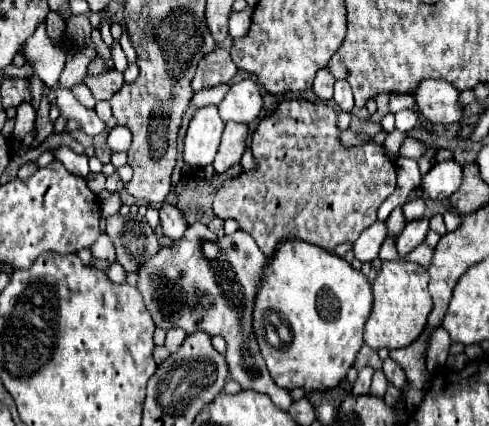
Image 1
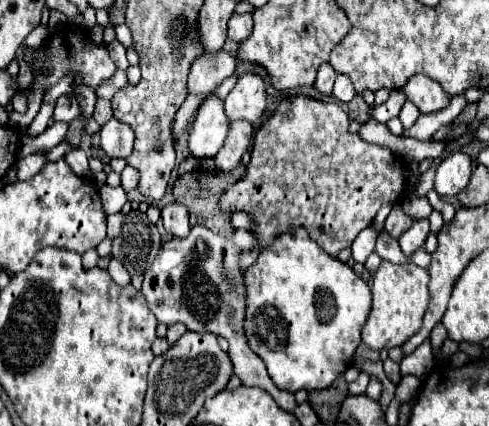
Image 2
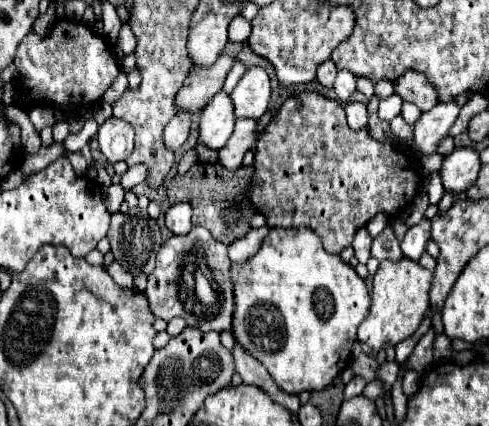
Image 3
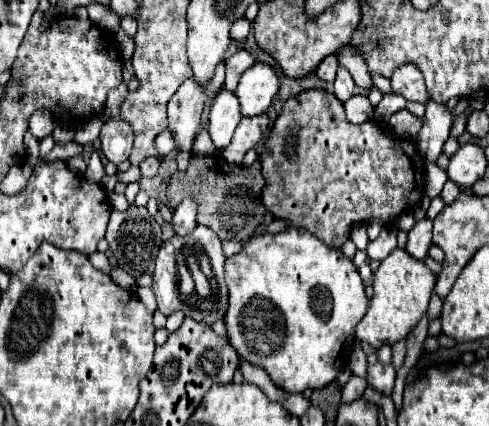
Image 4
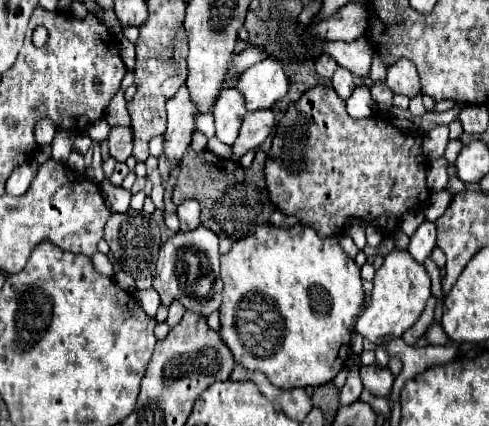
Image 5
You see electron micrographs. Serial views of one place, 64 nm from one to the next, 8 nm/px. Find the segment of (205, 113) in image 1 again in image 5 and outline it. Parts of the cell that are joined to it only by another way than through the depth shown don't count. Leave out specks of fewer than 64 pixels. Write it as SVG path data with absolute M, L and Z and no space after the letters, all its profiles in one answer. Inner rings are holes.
M224 88L220 98L214 104L214 124L216 124L216 138L228 146L234 144L242 118L246 114L244 98L236 88Z

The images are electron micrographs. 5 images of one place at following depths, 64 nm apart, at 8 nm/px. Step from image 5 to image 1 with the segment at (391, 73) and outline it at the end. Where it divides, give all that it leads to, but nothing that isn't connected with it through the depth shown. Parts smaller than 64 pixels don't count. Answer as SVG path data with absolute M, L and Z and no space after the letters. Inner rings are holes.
M424 80L412 96L420 114L432 124L454 124L462 120L460 92L446 80Z

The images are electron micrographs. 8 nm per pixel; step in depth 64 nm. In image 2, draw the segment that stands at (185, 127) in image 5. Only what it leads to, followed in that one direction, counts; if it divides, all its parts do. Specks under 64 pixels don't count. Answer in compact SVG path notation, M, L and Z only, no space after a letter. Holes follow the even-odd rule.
M216 52L216 56L200 56L194 60L188 76L190 94L210 94L236 70L236 58L228 52Z

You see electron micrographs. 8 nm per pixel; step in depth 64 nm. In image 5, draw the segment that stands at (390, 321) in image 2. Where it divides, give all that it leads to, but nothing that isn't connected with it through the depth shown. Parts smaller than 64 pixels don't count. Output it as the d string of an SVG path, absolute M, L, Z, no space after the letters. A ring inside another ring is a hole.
M394 248L384 258L384 264L376 270L372 300L364 308L360 320L356 322L356 332L368 338L372 344L382 344L382 338L384 340L400 338L420 318L428 298L430 298L430 276L424 264L412 260L412 256L406 250Z

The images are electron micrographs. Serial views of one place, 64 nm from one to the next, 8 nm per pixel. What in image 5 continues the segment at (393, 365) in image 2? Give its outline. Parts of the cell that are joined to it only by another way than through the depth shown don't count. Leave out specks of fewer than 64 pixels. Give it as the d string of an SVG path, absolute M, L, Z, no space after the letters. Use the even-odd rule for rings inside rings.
M378 364L362 366L360 376L362 376L366 390L370 390L376 396L390 396L390 390L394 384L394 374L388 368L382 368Z

